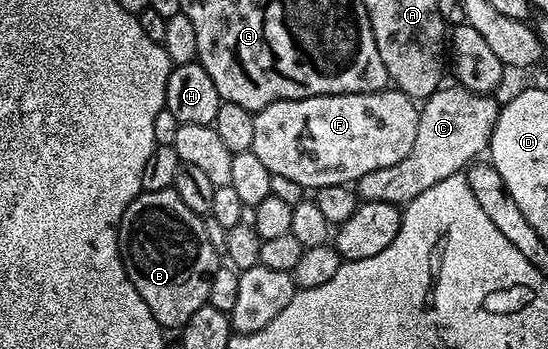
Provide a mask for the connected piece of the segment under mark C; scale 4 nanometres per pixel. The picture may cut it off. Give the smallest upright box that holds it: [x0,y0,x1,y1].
[353,84,501,208]

